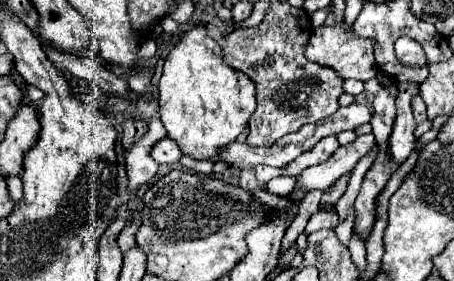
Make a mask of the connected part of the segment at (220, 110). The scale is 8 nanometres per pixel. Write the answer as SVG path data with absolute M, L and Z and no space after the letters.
M192 24L192 28L184 32L182 38L176 42L164 62L164 72L158 88L160 118L164 128L168 130L168 136L178 142L184 154L198 160L216 160L216 150L236 140L236 136L246 128L246 122L256 108L256 84L246 74L240 74L240 70L232 70L228 64L224 64L220 44L212 42L204 24Z

